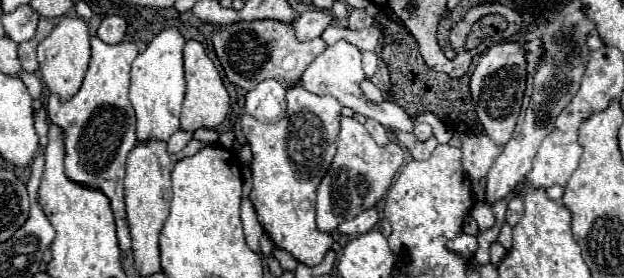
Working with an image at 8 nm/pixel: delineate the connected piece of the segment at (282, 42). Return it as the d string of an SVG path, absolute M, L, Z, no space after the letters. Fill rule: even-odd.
M239 21L219 29L213 35L213 47L221 67L225 69L227 79L241 89L251 91L257 83L265 79L277 79L285 89L297 85L307 65L319 53L323 53L325 43L323 39L299 43L293 35L293 27L279 21L251 21L251 23Z

